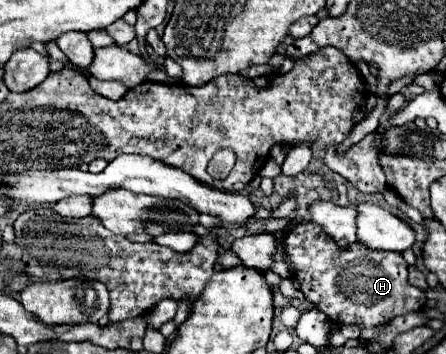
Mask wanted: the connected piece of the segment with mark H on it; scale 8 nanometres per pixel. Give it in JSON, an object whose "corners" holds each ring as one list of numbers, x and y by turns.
{"corners":[[296,224,292,230,284,236,284,248,286,248,286,260,294,272,292,282,298,286,298,290,306,296,308,302,312,302,318,310,322,310,332,322,336,324,358,324,362,328,388,324,392,318,408,312,416,312,426,304,426,292,412,286,408,282,408,270,406,262,400,252,378,252,370,250,360,242,350,244,348,248,340,248,322,232,316,228,316,224]]}

